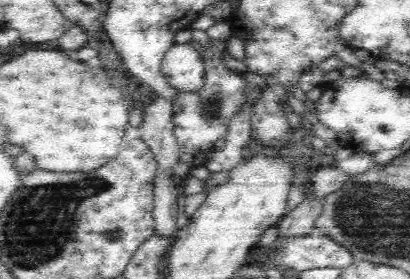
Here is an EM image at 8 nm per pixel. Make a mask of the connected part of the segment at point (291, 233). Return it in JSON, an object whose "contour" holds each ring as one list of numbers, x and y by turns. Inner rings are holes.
{"contour":[[308,180,304,187,302,203,285,214,279,221,280,235,278,238,284,240,315,233,315,223,323,210,323,205,323,197,315,195,313,183]]}

